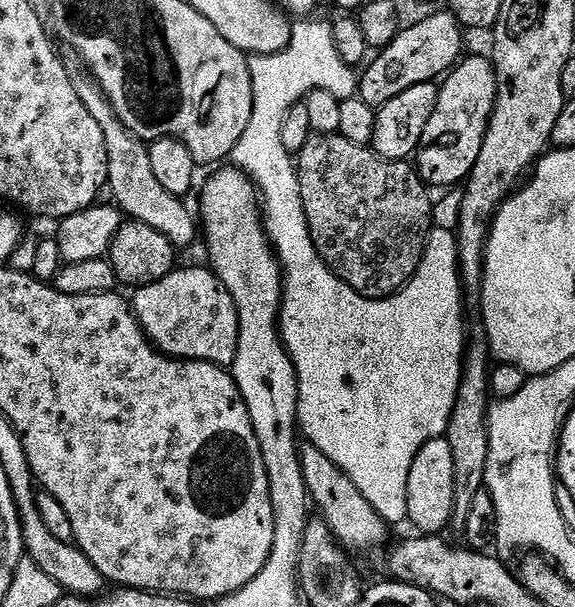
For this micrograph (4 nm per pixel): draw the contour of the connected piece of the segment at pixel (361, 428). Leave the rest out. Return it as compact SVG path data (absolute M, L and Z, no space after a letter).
M306 17L295 22L290 32L288 45L283 51L277 51L271 55L249 56L252 97L254 98L252 101L252 117L248 121L248 129L244 129L244 137L240 137L240 141L236 141L236 149L230 155L229 162L237 170L243 171L254 182L262 202L261 208L266 235L270 238L270 246L274 248L279 263L282 264L284 286L282 289L280 330L282 332L282 344L286 346L286 351L294 363L296 377L298 378L298 425L301 434L305 438L306 435L310 438L307 439L309 446L320 449L320 453L324 453L340 470L348 473L350 480L360 489L360 493L364 493L364 497L372 505L372 509L376 509L376 513L380 513L380 517L385 519L387 524L394 525L401 519L405 520L407 518L406 491L409 489L409 474L412 473L413 462L416 461L417 454L420 453L422 446L433 439L441 439L445 436L446 427L450 424L450 411L456 405L456 397L460 389L468 338L466 339L466 307L462 304L462 295L464 296L462 272L458 270L458 237L451 228L449 231L446 227L431 226L430 236L426 239L426 248L416 273L398 292L383 299L366 299L360 293L356 293L356 289L352 289L343 279L333 275L330 272L330 266L318 256L318 251L314 247L310 230L306 224L296 163L288 153L288 149L284 149L284 141L280 141L280 125L284 125L284 117L288 113L288 109L292 105L303 102L312 91L330 93L332 97L336 97L340 101L355 98L360 78L355 68L344 65L344 61L340 61L340 53L336 53L336 41L332 41L331 24L318 18Z

